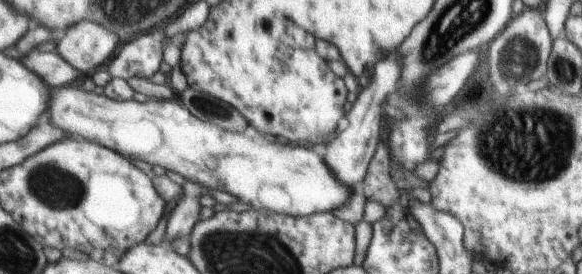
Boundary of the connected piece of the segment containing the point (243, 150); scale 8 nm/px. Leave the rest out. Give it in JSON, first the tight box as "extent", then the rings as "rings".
{"extent":[49,83,355,216],"rings":[[[71,83],[65,87],[51,86],[49,95],[49,121],[53,127],[65,131],[65,135],[80,136],[81,138],[99,143],[103,147],[117,151],[121,156],[145,161],[151,166],[179,173],[186,181],[193,181],[205,188],[228,192],[237,200],[251,205],[253,210],[295,216],[309,216],[315,213],[332,213],[343,206],[355,193],[353,187],[343,185],[337,175],[331,173],[331,167],[325,165],[325,157],[311,153],[309,147],[300,147],[283,137],[267,135],[248,126],[244,131],[223,131],[213,123],[207,123],[195,117],[176,99],[150,98],[145,103],[126,100],[115,101],[101,93],[85,91],[80,84]]]}

